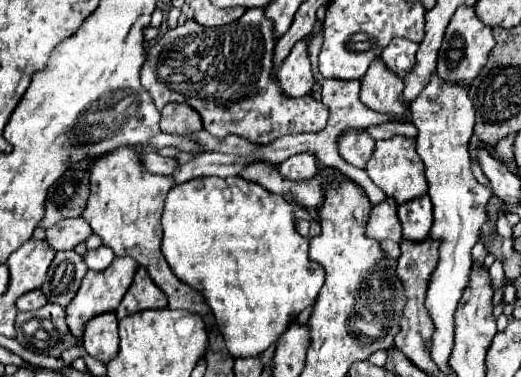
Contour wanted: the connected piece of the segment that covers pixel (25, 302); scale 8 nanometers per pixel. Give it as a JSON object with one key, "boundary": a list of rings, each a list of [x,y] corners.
{"boundary":[[[34,290],[34,292],[26,292],[22,294],[18,300],[16,300],[16,308],[20,312],[24,310],[38,310],[46,304],[46,298],[42,298],[42,292],[40,290]]]}

